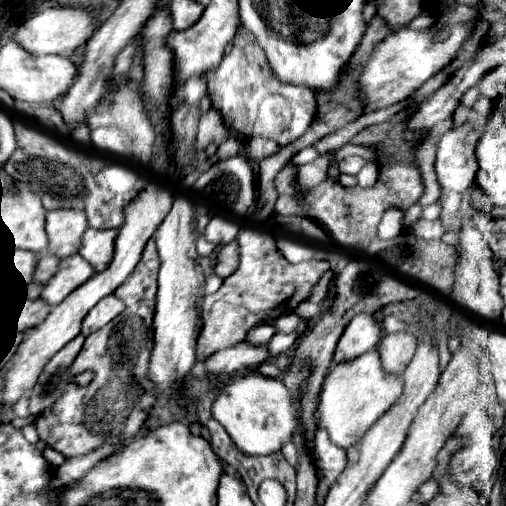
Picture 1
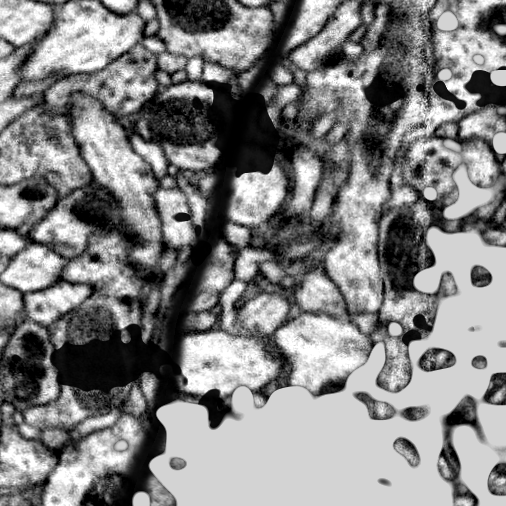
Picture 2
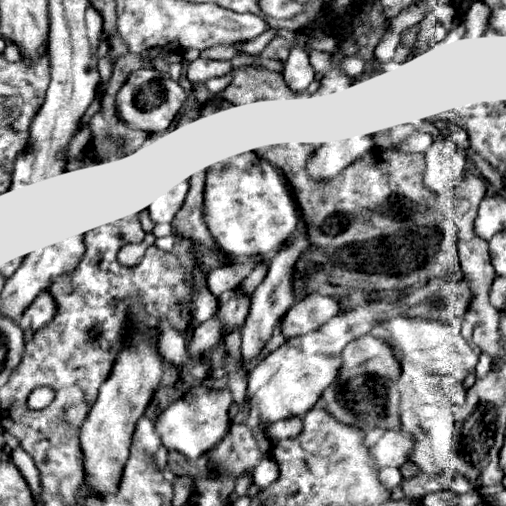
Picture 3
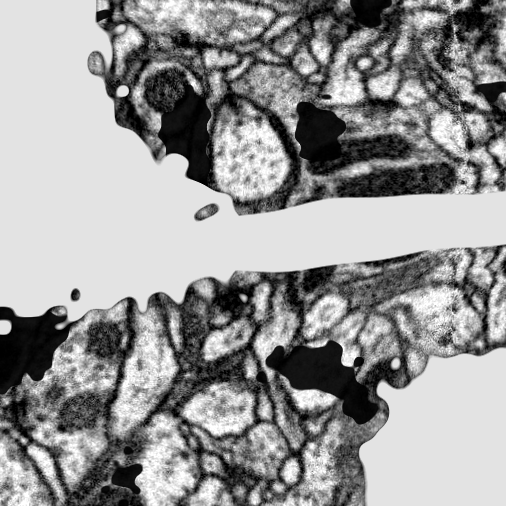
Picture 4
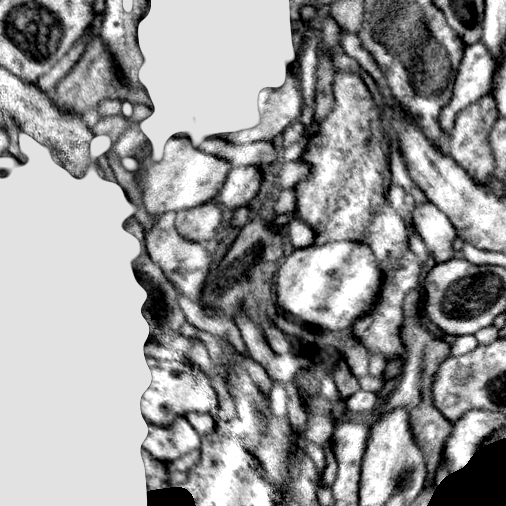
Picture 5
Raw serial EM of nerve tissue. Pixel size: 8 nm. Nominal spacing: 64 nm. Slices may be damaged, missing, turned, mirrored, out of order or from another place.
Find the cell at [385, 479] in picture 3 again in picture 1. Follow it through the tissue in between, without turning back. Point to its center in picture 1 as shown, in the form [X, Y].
[426, 492]

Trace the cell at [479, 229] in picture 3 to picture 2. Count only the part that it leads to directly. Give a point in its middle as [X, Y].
[489, 123]

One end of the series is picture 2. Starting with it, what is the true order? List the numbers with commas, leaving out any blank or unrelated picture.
2, 5, 1, 4, 3

